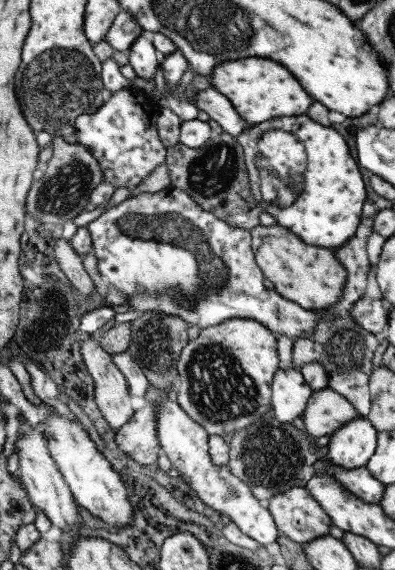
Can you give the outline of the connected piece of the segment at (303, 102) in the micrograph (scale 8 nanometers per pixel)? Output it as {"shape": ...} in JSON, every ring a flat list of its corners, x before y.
{"shape":[[239,59,219,63,211,69,208,79,209,86,233,103,233,109,249,125,269,121,273,117,303,115,311,103,311,97,303,91,303,87,299,87,297,79,283,65,269,59]]}

